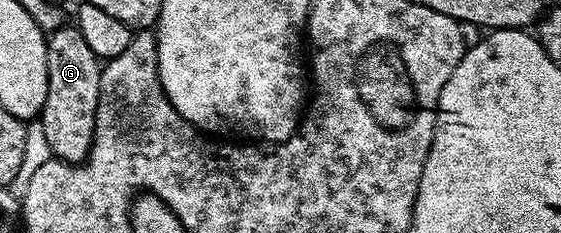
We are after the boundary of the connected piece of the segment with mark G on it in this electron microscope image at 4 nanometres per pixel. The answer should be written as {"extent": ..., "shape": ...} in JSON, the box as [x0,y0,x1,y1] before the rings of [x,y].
{"extent":[40,23,102,165],"shape":[[[69,23],[63,24],[47,36],[46,54],[48,99],[44,99],[40,114],[44,136],[48,138],[50,152],[57,160],[66,161],[69,165],[80,165],[89,157],[94,142],[102,65],[92,47],[84,43],[84,35],[80,35],[80,31]]]}

